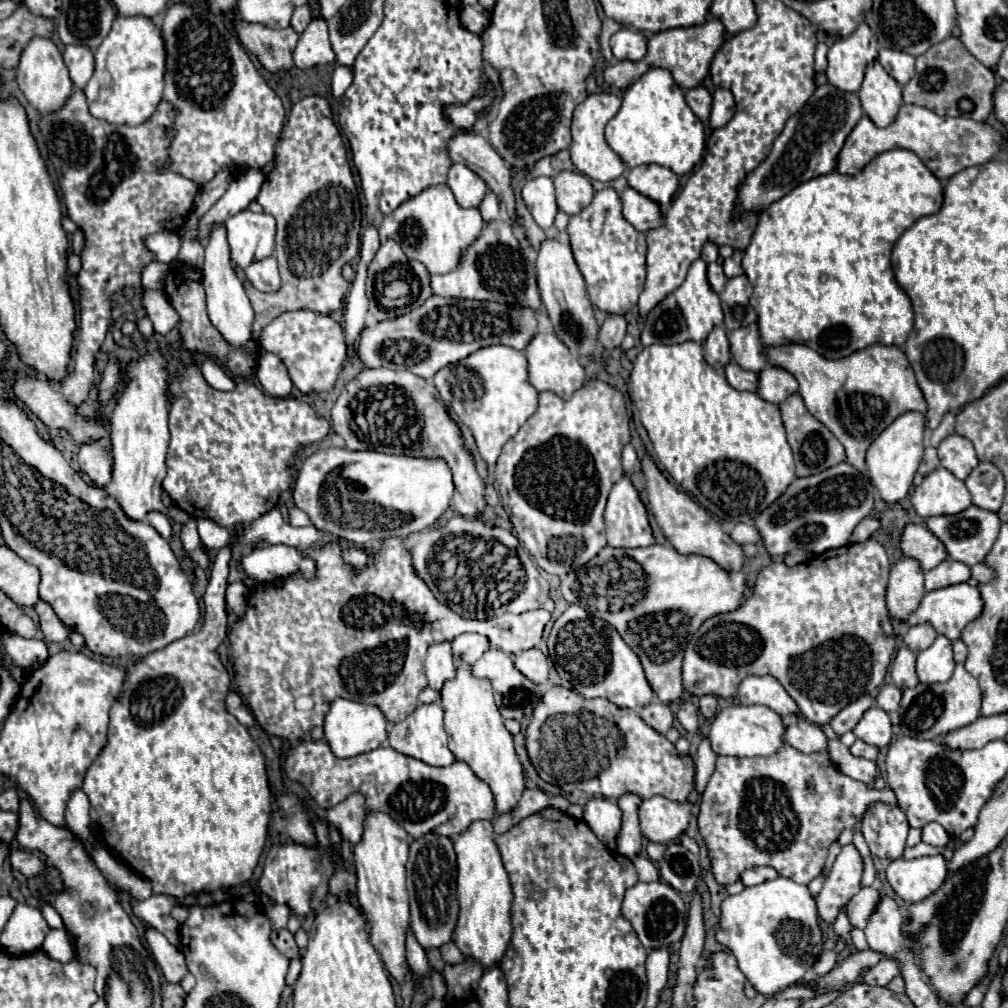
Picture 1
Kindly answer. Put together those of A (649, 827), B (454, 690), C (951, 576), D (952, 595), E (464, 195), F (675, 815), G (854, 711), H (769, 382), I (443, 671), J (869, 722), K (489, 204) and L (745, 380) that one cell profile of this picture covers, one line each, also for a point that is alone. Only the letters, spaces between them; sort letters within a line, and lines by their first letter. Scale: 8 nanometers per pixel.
A F
B
C
D
E
G
H
I
J
K
L

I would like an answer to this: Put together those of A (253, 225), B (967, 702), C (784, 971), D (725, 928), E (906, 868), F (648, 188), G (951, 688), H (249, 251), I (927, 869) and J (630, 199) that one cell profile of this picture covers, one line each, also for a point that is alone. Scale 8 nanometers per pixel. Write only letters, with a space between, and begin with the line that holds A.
A H
B G
C D
E I
F
J

